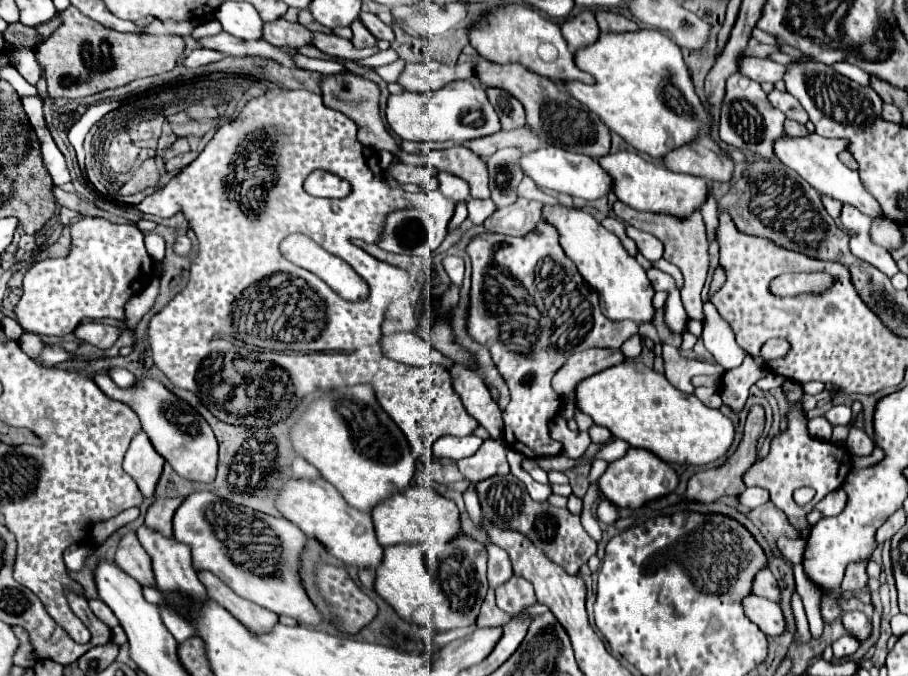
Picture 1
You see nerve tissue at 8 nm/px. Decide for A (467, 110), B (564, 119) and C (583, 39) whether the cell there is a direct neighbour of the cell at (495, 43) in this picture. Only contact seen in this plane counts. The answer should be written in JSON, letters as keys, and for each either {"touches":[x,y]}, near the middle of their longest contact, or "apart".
{"A":"apart","B":{"touches":[524,67]},"C":{"touches":[564,38]}}

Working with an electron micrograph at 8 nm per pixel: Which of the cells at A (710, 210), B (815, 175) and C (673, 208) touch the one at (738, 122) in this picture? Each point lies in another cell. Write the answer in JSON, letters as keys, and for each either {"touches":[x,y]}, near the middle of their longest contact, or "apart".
{"A":"apart","B":{"touches":[775,144]},"C":"apart"}

